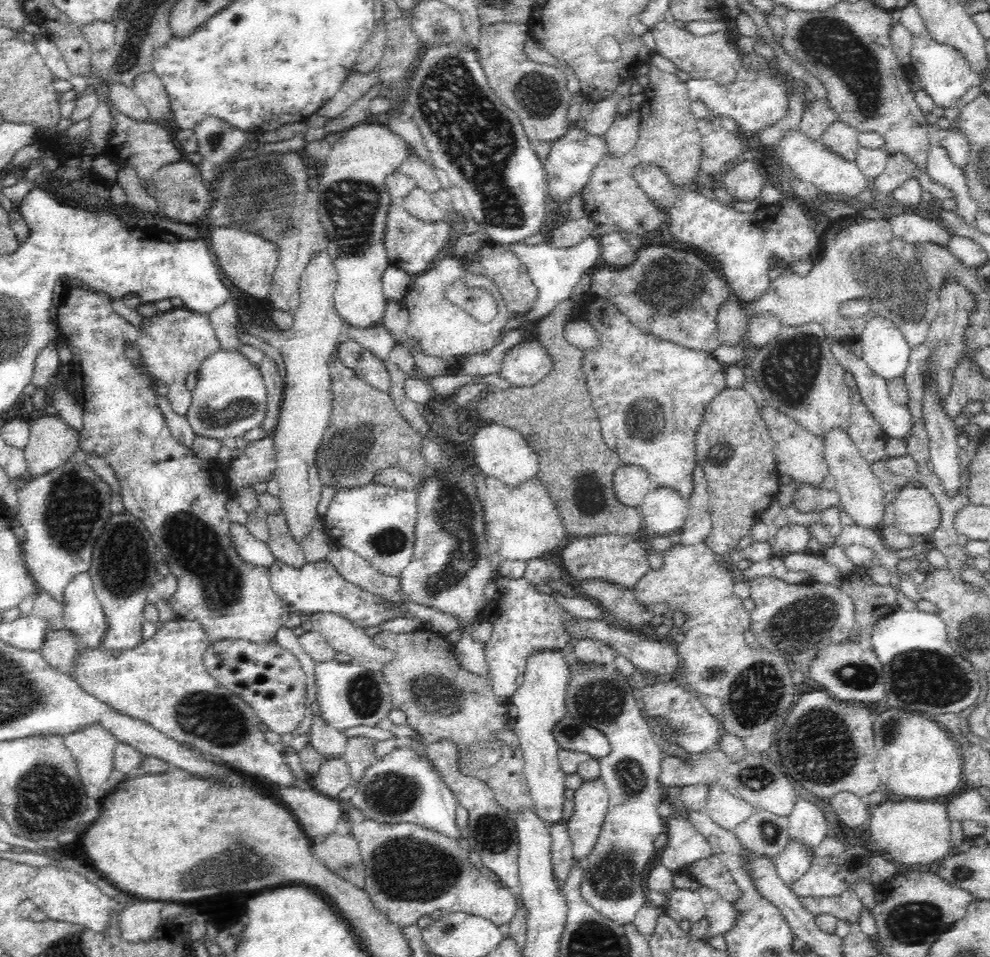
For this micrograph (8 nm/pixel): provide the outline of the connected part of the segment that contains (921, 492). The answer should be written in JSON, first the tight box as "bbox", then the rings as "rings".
{"bbox":[892,482,940,536],"rings":[[[908,482],[904,490],[896,492],[892,512],[896,514],[894,526],[910,536],[932,534],[940,524],[940,504],[936,496],[914,482]]]}

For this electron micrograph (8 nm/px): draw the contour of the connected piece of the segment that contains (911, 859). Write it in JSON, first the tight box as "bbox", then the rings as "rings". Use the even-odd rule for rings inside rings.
{"bbox":[870,800,954,866],"rings":[[[902,800],[884,802],[880,806],[870,806],[870,832],[872,842],[898,864],[920,866],[936,864],[954,852],[952,830],[948,822],[948,802],[946,800]]]}

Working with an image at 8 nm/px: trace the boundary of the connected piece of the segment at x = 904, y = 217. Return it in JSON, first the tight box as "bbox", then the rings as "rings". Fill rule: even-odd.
{"bbox":[890,212,954,244],"rings":[[[912,212],[898,214],[890,220],[894,234],[900,240],[906,240],[906,244],[924,244],[924,242],[938,242],[948,244],[954,236],[940,224],[940,220],[924,218]]]}

